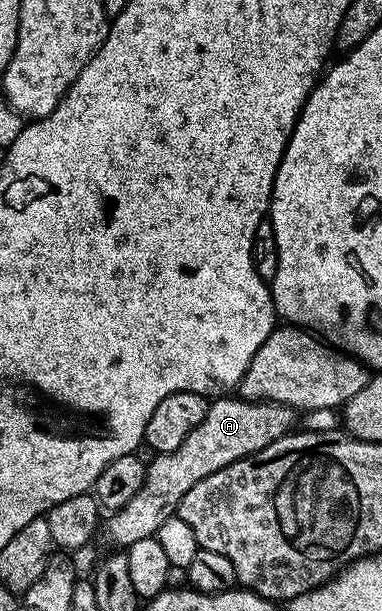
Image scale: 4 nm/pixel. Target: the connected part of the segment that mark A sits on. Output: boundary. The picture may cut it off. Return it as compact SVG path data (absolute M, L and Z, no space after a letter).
M240 397L214 398L209 403L203 421L195 425L191 433L187 433L179 449L171 453L154 454L153 460L148 460L143 489L139 489L139 493L135 493L127 505L104 520L103 535L105 531L106 537L117 549L128 549L135 545L135 541L143 541L143 537L156 536L159 525L176 515L179 501L183 501L183 496L198 481L203 481L203 477L211 477L211 473L219 473L219 469L235 461L250 458L255 452L290 434L294 427L294 408L282 403L250 401Z

